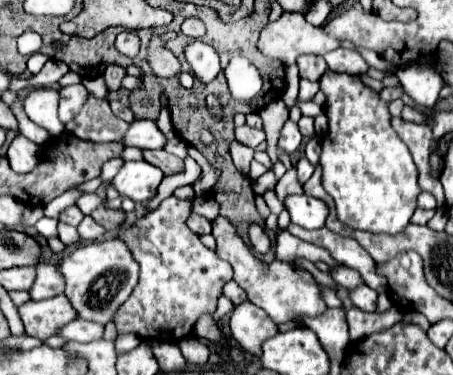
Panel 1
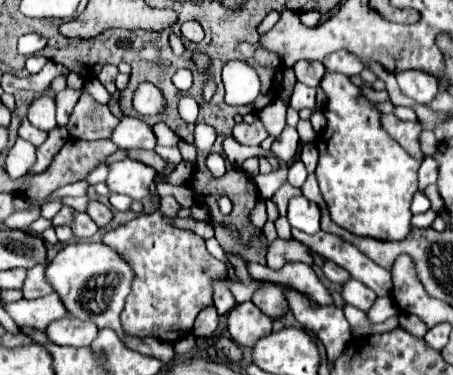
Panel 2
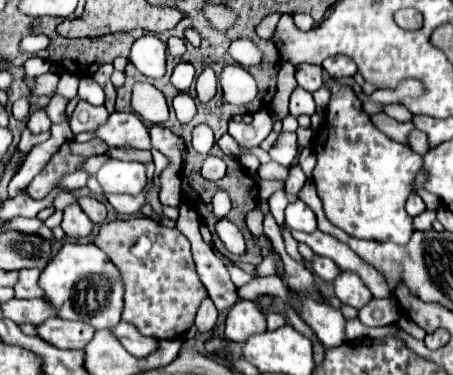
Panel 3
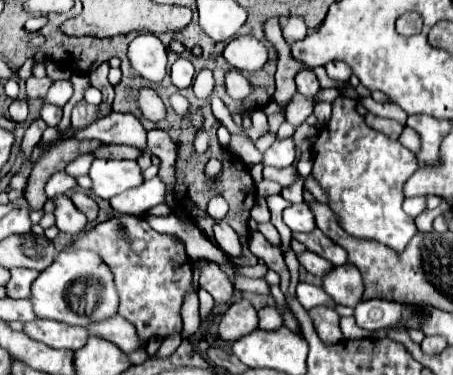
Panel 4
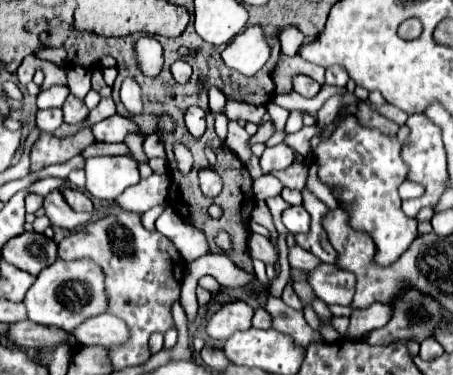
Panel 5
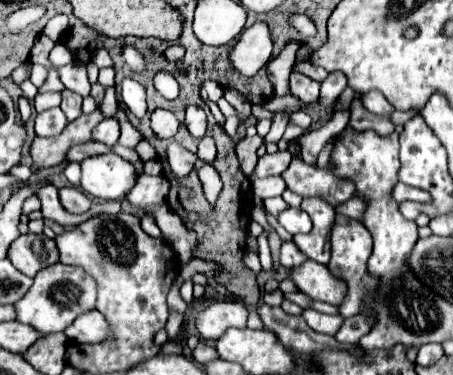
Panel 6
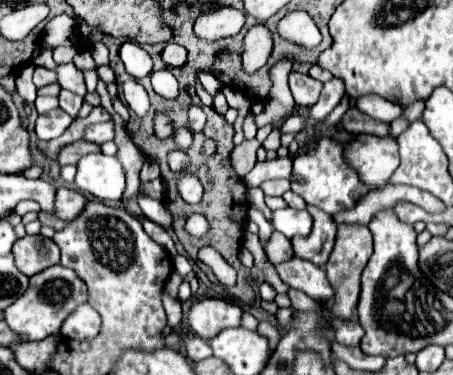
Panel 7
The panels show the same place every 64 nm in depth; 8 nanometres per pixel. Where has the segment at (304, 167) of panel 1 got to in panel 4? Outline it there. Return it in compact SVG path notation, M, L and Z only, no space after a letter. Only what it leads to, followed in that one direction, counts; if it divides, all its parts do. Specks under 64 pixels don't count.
M292 184L292 186L288 186L288 188L282 188L282 196L284 196L288 202L292 202L292 204L304 202L304 198L302 198L302 184Z

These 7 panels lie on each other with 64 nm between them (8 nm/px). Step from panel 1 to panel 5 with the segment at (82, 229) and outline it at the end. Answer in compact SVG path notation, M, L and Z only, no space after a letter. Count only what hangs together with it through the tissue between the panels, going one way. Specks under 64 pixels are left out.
M52 190L46 198L44 198L44 206L46 206L46 216L50 218L50 222L54 226L66 228L66 230L76 230L78 226L84 226L86 222L92 220L92 216L96 210L92 212L74 212L62 198L62 194L58 190Z

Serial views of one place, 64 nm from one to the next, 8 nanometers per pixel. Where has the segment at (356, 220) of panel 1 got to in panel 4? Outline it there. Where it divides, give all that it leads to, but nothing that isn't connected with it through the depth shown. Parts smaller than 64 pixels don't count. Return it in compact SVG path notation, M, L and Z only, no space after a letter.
M336 98L332 118L326 126L322 126L316 142L312 144L314 156L314 176L318 184L328 192L330 208L336 212L340 226L346 226L352 236L366 236L384 246L392 248L394 252L402 252L412 236L418 232L414 218L404 214L402 210L402 186L404 182L416 172L416 156L406 150L398 140L390 140L382 132L376 132L364 124L364 118L356 112L356 102L352 98Z

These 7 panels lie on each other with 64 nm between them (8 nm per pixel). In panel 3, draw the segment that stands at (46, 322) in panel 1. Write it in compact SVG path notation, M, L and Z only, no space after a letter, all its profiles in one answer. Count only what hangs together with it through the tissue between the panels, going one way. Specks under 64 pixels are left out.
M34 298L34 300L8 300L2 304L2 314L6 318L10 318L16 324L42 324L46 318L54 316L54 312L48 308L48 304L42 298Z

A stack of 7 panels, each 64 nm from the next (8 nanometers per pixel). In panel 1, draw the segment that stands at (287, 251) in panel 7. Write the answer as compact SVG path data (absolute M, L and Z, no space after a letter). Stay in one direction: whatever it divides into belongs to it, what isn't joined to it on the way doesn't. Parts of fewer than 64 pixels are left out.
M344 266L332 268L332 270L330 270L330 276L336 280L336 284L340 284L340 286L344 286L344 288L348 288L348 290L362 284L360 274L354 272L354 270L350 270L350 268L344 268Z

